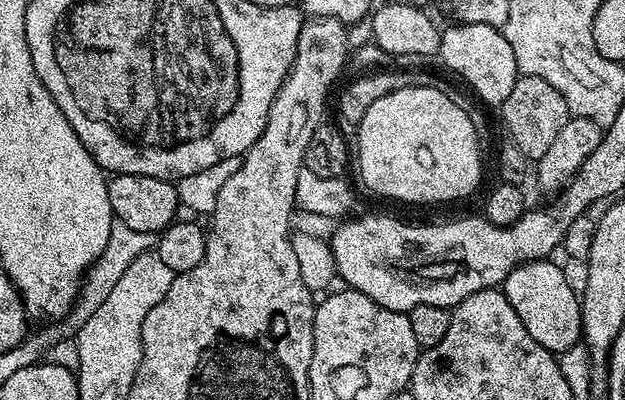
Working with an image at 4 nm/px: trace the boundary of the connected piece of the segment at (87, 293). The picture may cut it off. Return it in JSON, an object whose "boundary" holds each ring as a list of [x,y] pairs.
{"boundary":[[[115,220],[111,223],[109,242],[101,253],[98,261],[91,266],[80,286],[80,295],[75,301],[69,314],[62,319],[52,322],[51,324],[42,324],[43,326],[35,337],[39,340],[42,350],[53,348],[60,341],[75,339],[83,327],[106,306],[110,292],[118,281],[121,281],[122,274],[129,269],[133,263],[145,251],[152,250],[157,243],[156,234],[141,234],[135,229],[130,229],[129,225],[124,222]]]}

